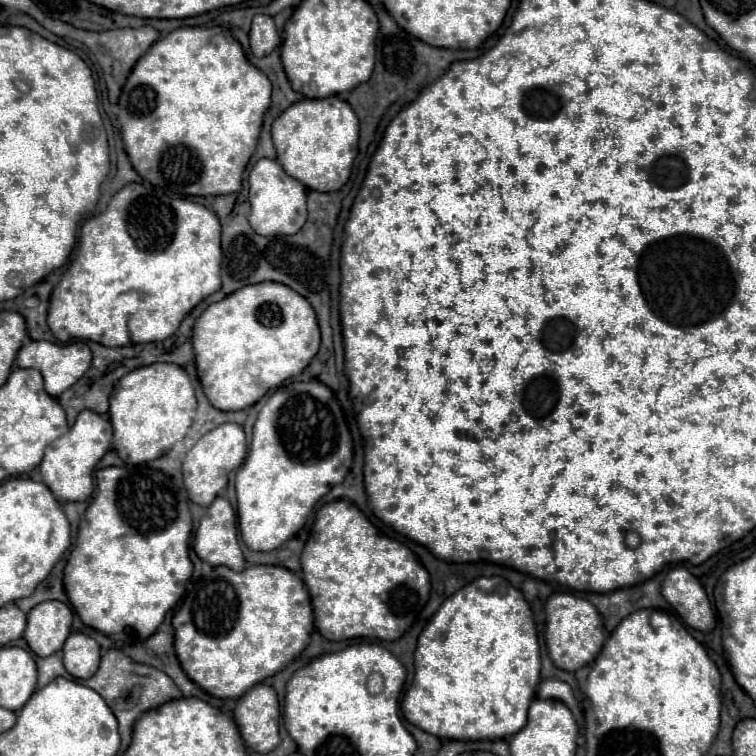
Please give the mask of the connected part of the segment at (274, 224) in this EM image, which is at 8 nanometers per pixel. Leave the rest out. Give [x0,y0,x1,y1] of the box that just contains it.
[250,159,308,235]

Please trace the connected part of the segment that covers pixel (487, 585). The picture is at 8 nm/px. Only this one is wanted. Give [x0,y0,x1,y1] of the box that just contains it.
[402,577,540,741]

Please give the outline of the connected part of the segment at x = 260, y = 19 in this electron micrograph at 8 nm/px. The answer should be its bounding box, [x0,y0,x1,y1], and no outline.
[250,15,280,57]

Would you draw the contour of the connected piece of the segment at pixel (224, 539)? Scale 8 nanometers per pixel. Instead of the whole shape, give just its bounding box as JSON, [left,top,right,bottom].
[194,497,246,571]

